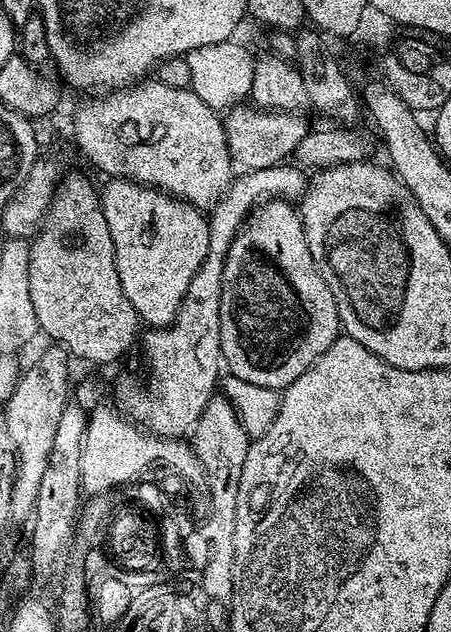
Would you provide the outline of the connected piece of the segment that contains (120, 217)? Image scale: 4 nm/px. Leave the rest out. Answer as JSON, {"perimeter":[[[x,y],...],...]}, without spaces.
{"perimeter":[[[113,180],[108,184],[110,186],[106,190],[100,191],[101,207],[103,216],[107,216],[107,228],[111,228],[111,240],[115,244],[115,268],[119,272],[119,284],[123,284],[123,296],[131,300],[131,308],[135,308],[138,319],[146,327],[170,326],[185,302],[191,280],[195,280],[207,256],[209,219],[198,207],[166,194],[164,190],[155,190],[128,180]]]}

